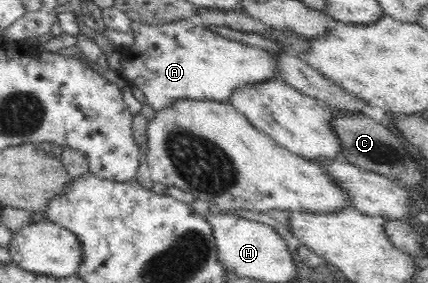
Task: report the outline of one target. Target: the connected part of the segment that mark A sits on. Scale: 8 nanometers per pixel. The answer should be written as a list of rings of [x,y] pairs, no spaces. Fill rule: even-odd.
[[[197,19],[172,20],[168,24],[131,24],[133,44],[116,66],[119,77],[143,91],[148,108],[159,111],[178,99],[228,102],[233,90],[278,79],[276,54],[227,39],[205,28]]]

